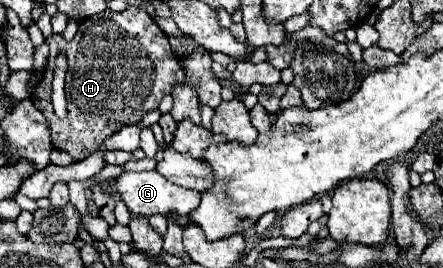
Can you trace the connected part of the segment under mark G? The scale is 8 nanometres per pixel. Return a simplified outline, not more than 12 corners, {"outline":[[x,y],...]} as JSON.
{"outline":[[157,170],[123,172],[117,192],[135,216],[199,206],[199,192]]}

